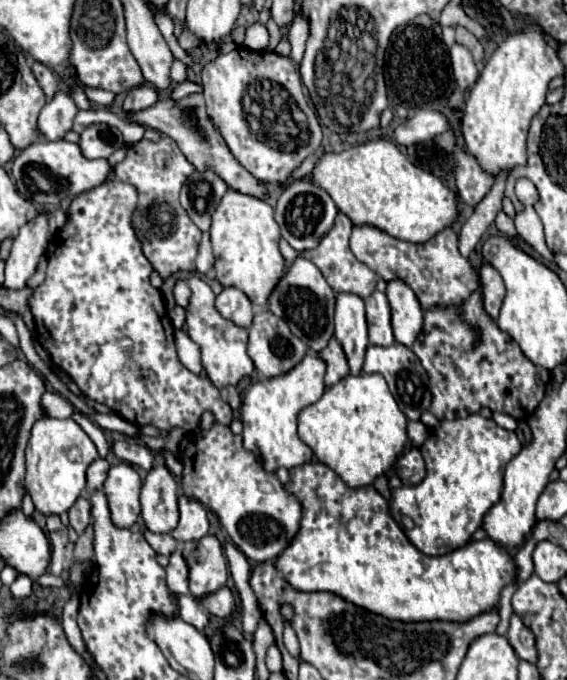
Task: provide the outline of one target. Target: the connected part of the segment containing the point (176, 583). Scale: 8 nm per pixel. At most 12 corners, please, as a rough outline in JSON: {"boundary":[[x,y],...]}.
{"boundary":[[180,552],[166,566],[168,588],[188,592],[188,566]]}

